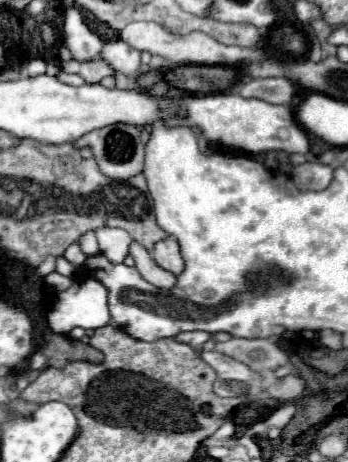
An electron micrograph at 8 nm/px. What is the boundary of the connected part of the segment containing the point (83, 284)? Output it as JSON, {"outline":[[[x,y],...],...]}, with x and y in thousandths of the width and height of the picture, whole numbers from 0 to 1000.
{"outline":[[[233,602],[187,632],[164,636],[152,671],[135,680],[141,710],[164,723],[198,723],[216,706],[296,710],[319,697],[302,619],[267,602]]]}

